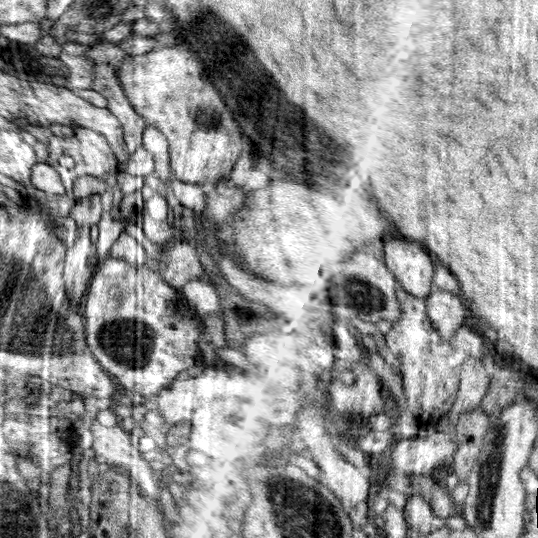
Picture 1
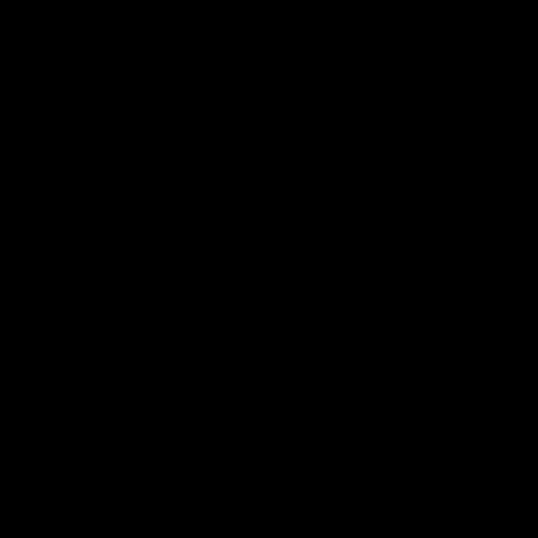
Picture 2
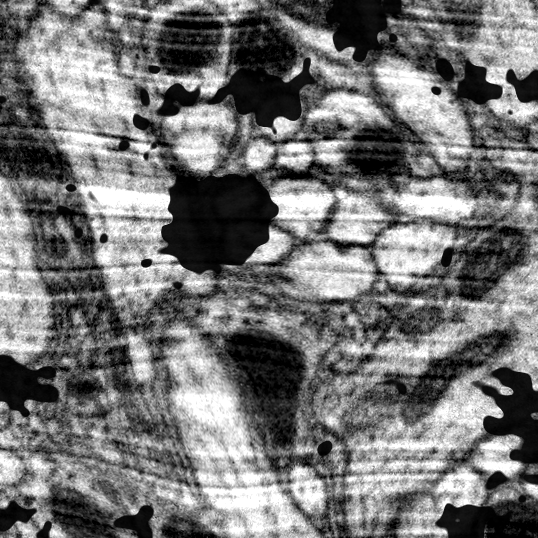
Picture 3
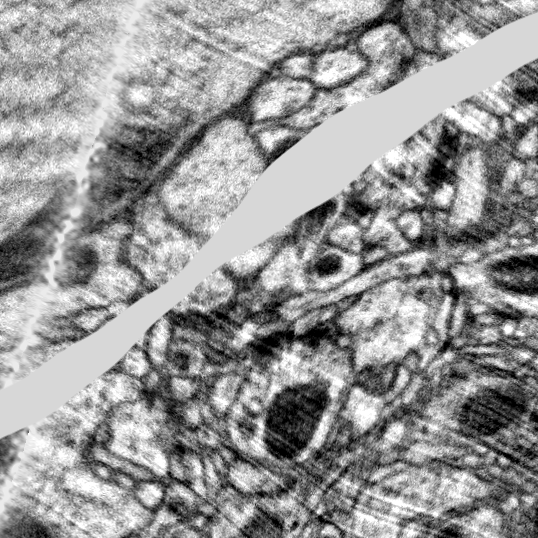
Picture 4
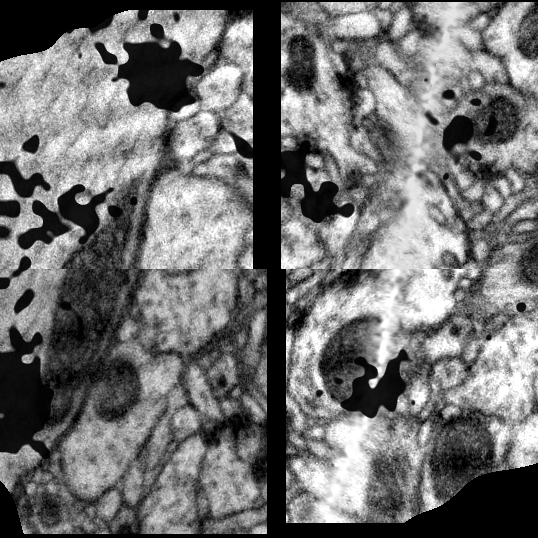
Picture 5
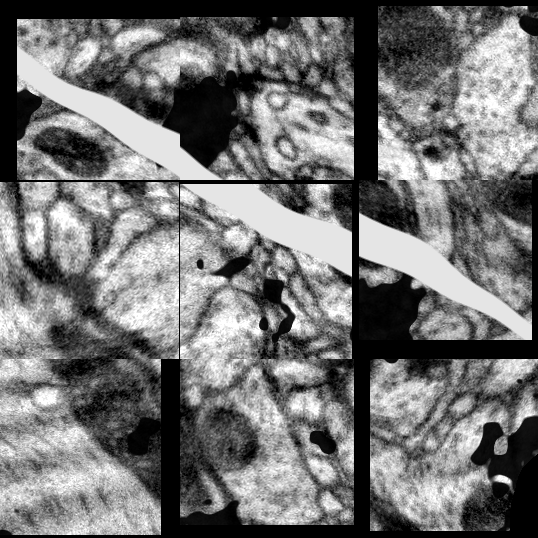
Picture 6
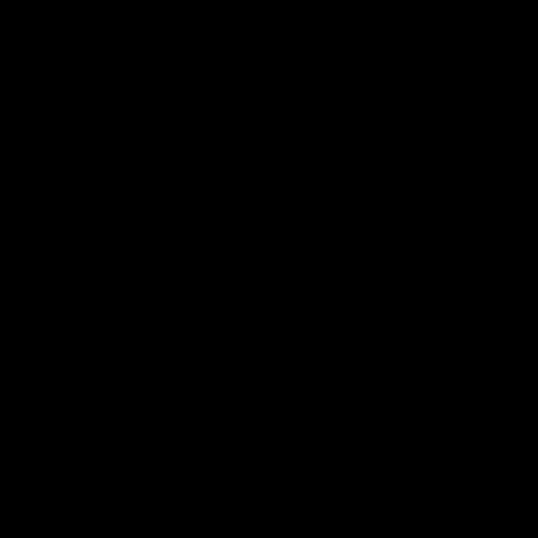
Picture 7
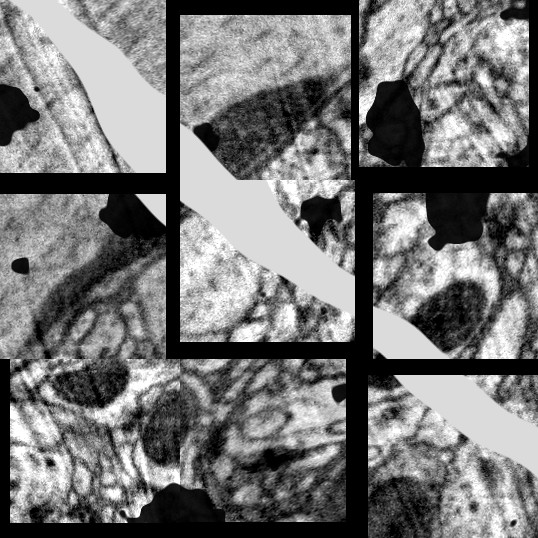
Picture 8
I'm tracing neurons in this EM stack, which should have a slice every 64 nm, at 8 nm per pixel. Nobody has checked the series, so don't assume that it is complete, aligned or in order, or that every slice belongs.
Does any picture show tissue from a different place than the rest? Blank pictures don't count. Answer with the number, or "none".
3

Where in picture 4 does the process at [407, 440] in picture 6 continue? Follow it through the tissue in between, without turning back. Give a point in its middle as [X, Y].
[98, 452]

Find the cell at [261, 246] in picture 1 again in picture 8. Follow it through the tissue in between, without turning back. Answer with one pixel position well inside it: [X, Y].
[205, 280]

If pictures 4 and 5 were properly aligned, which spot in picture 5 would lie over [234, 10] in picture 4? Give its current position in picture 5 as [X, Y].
[108, 94]

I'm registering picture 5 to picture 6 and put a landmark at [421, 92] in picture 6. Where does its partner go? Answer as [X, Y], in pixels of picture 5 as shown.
[509, 289]

